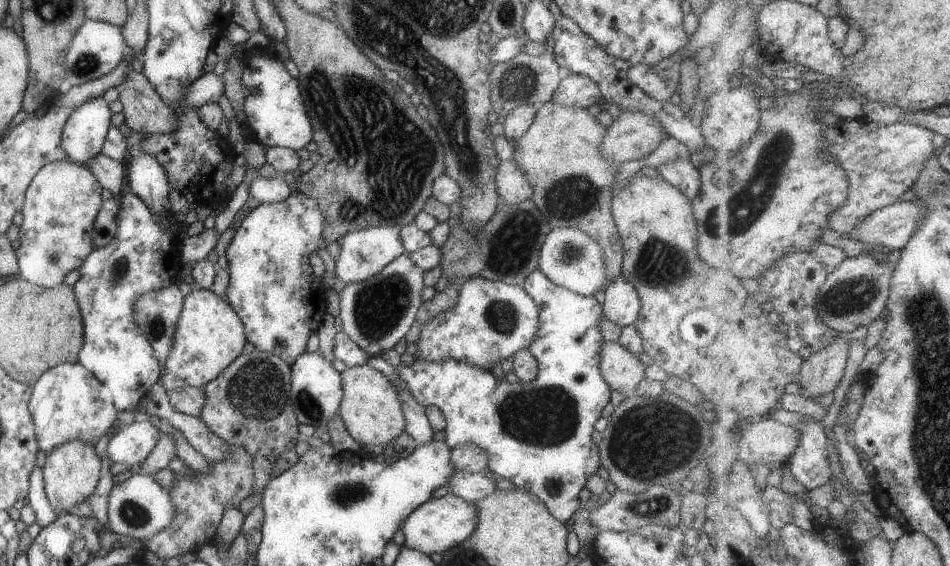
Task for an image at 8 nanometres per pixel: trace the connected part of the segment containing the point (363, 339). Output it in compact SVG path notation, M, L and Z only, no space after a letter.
M403 251L378 273L358 283L346 284L338 298L338 317L345 333L368 357L379 356L397 344L415 320L415 312L422 303L423 271Z

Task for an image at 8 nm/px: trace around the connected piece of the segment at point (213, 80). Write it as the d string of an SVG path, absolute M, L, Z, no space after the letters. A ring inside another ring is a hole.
M213 71L205 73L187 85L181 104L184 107L195 107L196 109L205 103L217 103L224 89L224 82L219 75Z

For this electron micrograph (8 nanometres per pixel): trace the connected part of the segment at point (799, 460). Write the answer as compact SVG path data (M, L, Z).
M800 416L794 425L801 432L801 442L791 457L790 472L806 490L819 488L833 480L827 452L827 434L818 420Z

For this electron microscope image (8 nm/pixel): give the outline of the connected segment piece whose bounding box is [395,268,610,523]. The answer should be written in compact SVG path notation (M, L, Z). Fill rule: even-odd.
M538 268L525 277L521 286L534 300L538 310L537 334L533 337L528 348L530 353L534 356L538 368L537 374L531 382L524 383L518 380L514 383L509 383L504 378L497 378L490 370L480 369L475 365L468 365L455 359L429 362L415 358L409 366L403 364L397 365L395 371L401 382L406 386L406 389L411 393L411 396L413 396L422 407L433 405L434 407L440 408L440 411L443 413L446 420L446 425L443 430L445 441L443 442L450 449L461 443L473 443L474 445L479 445L487 453L487 470L491 471L494 475L497 474L497 476L509 480L509 482L513 483L517 489L527 491L528 493L537 496L537 498L547 507L549 514L553 516L554 519L564 523L581 506L577 494L579 494L579 490L585 486L587 479L591 475L594 475L597 468L601 465L598 455L598 446L591 441L591 432L593 432L593 423L599 418L601 409L607 404L607 402L609 402L610 392L609 385L603 380L599 370L600 346L602 345L603 340L600 330L598 329L598 324L603 316L602 306L597 300L595 300L594 296L584 297L567 290L562 286L553 284Z

